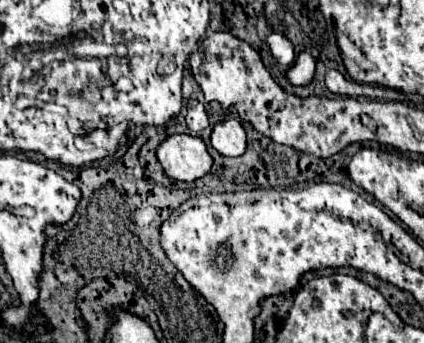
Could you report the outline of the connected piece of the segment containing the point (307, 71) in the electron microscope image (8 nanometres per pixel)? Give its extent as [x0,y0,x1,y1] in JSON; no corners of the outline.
[286,51,316,87]

